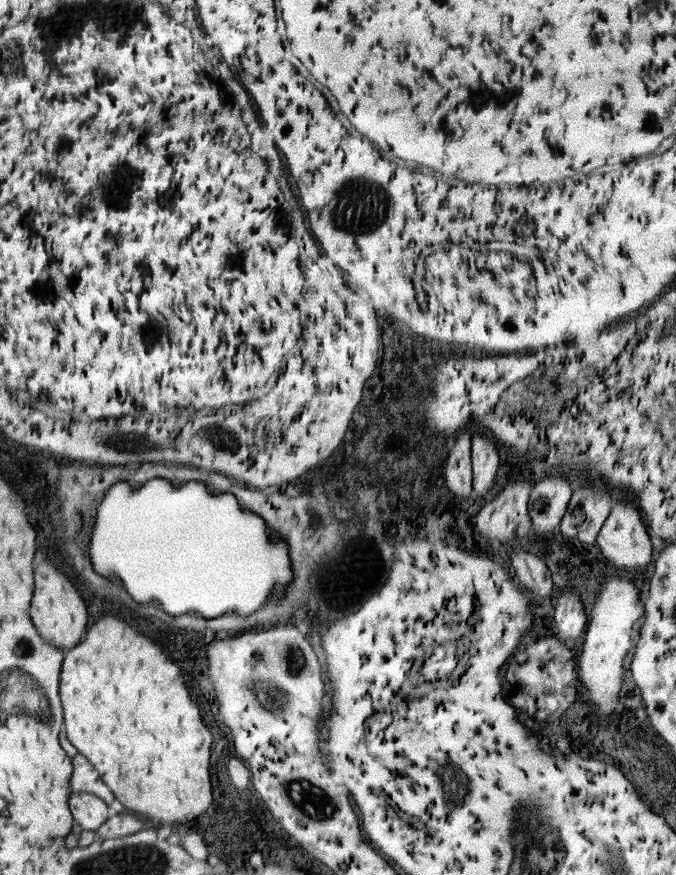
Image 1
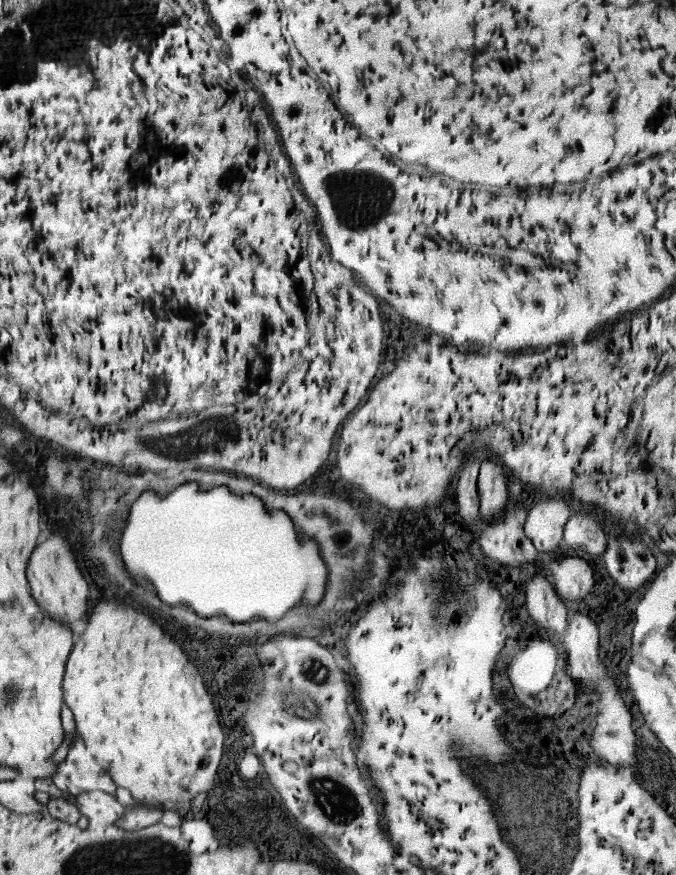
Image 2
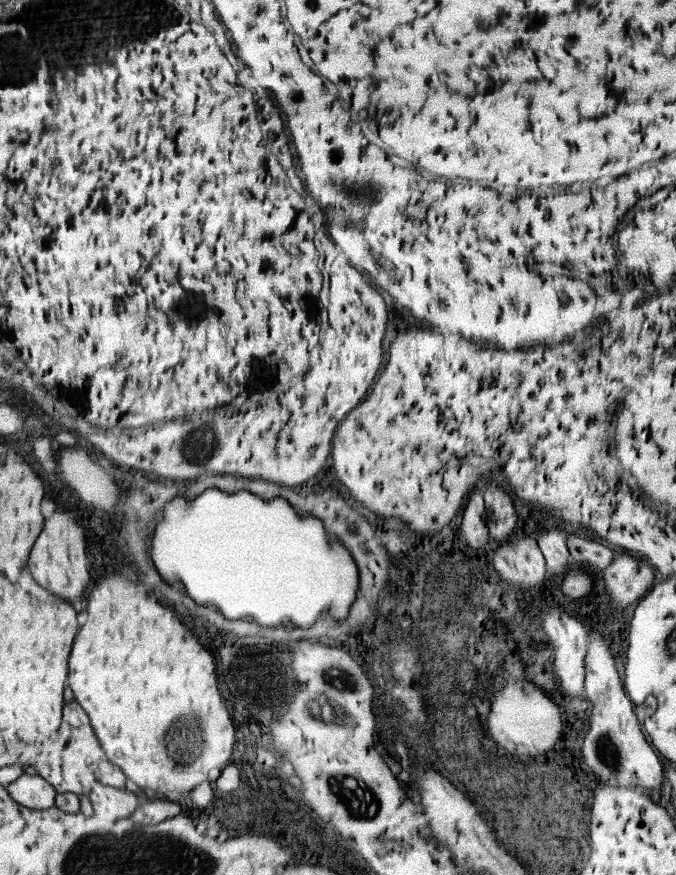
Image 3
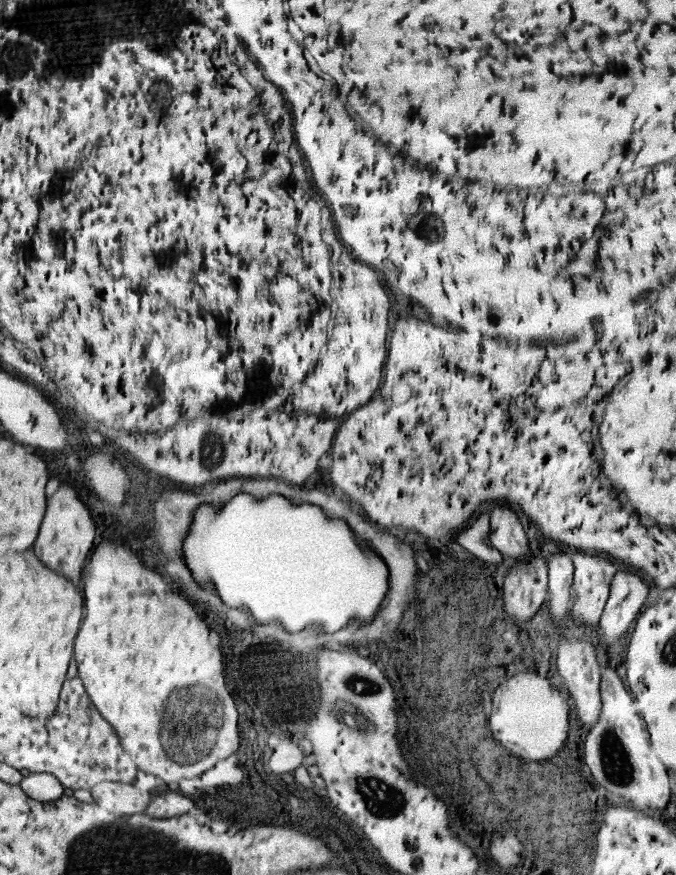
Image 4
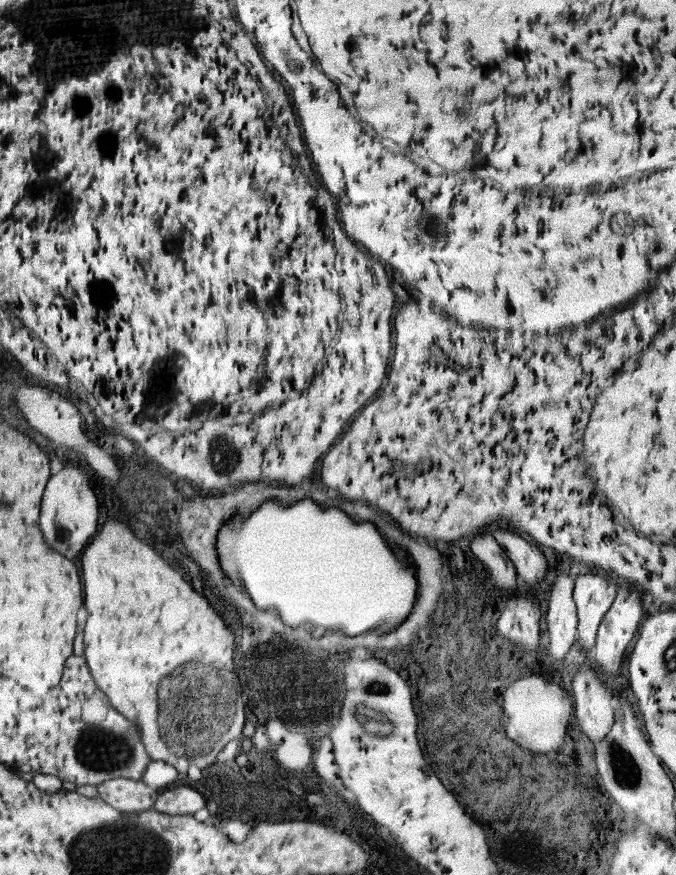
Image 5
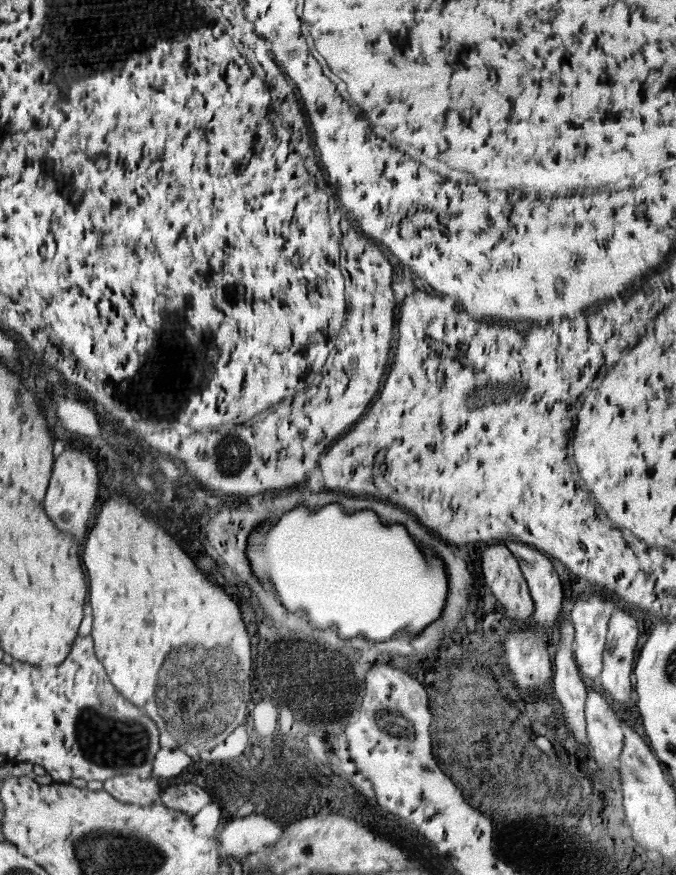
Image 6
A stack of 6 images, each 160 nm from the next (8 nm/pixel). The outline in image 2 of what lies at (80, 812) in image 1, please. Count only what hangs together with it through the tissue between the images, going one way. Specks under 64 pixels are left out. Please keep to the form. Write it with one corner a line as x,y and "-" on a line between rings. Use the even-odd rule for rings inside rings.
84,792
84,814
90,826
112,825
122,818
129,808
122,806
116,796
108,792

